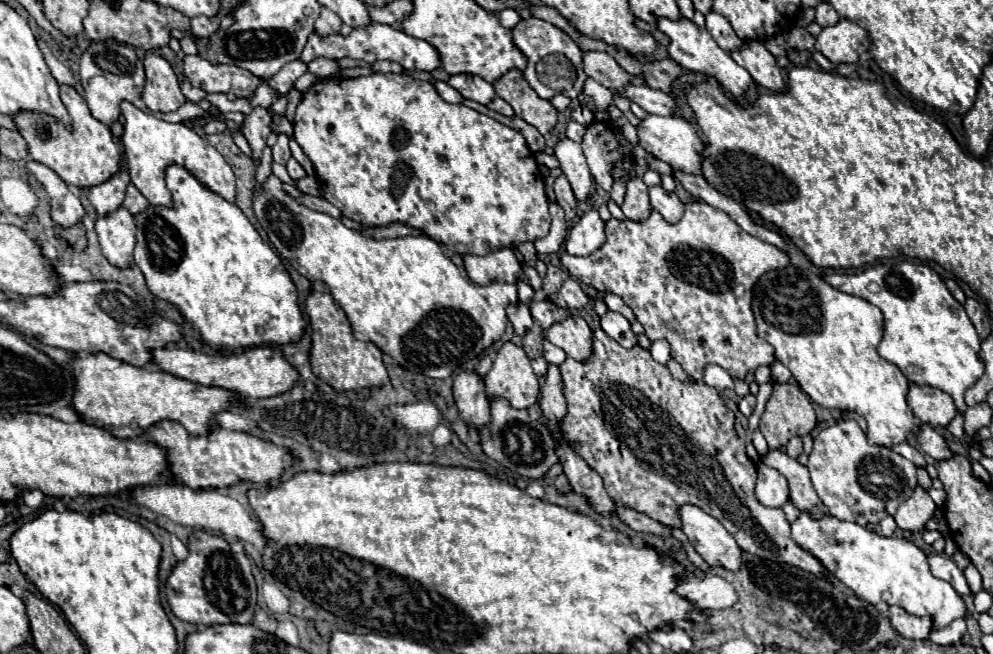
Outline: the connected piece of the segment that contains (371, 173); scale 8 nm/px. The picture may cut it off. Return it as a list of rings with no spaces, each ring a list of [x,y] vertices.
[[[372,73],[356,79],[344,79],[344,77],[328,77],[326,81],[318,79],[308,91],[302,93],[302,101],[296,107],[294,139],[298,141],[306,157],[312,161],[324,199],[336,205],[344,217],[360,225],[366,227],[388,227],[392,223],[410,225],[420,229],[426,237],[430,237],[438,245],[444,245],[458,255],[488,255],[492,251],[514,247],[524,241],[536,241],[550,231],[550,211],[548,211],[548,197],[544,191],[544,177],[540,175],[538,163],[534,161],[534,155],[528,149],[522,133],[466,105],[446,103],[430,81],[420,81],[404,73]]]

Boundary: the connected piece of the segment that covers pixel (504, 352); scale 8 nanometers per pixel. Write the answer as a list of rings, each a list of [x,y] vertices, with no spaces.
[[[504,343],[502,349],[498,351],[492,369],[488,371],[488,375],[484,377],[484,385],[486,385],[486,395],[488,399],[506,399],[514,409],[528,409],[538,401],[538,377],[530,367],[530,359],[528,355],[516,347],[514,343]]]

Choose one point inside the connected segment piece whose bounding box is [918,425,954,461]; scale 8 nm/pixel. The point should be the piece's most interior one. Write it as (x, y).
(931, 441)

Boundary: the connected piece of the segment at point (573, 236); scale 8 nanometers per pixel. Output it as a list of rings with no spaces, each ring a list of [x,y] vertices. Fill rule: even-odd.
[[[596,209],[586,211],[566,237],[566,251],[570,255],[592,255],[606,243],[604,221]]]

